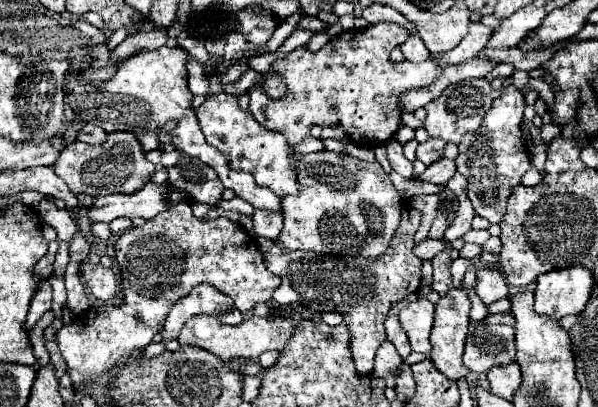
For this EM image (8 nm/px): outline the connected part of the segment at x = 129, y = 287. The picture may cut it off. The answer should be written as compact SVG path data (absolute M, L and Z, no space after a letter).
M179 202L171 210L147 220L143 226L131 228L129 232L121 234L121 238L115 242L115 256L121 268L121 278L123 278L123 292L125 292L123 306L105 304L105 306L91 308L85 314L79 314L71 324L65 324L57 332L59 350L69 366L67 372L73 380L75 390L81 390L87 378L115 368L119 360L125 360L131 356L131 350L143 350L165 324L165 318L171 306L177 300L181 300L185 294L189 294L197 284L213 282L213 286L219 292L233 298L237 310L247 314L255 308L257 302L267 302L273 296L273 290L281 282L277 274L265 268L263 254L257 242L243 230L241 224L231 222L229 218L215 218L209 222L199 220L193 216L191 206L187 202Z

